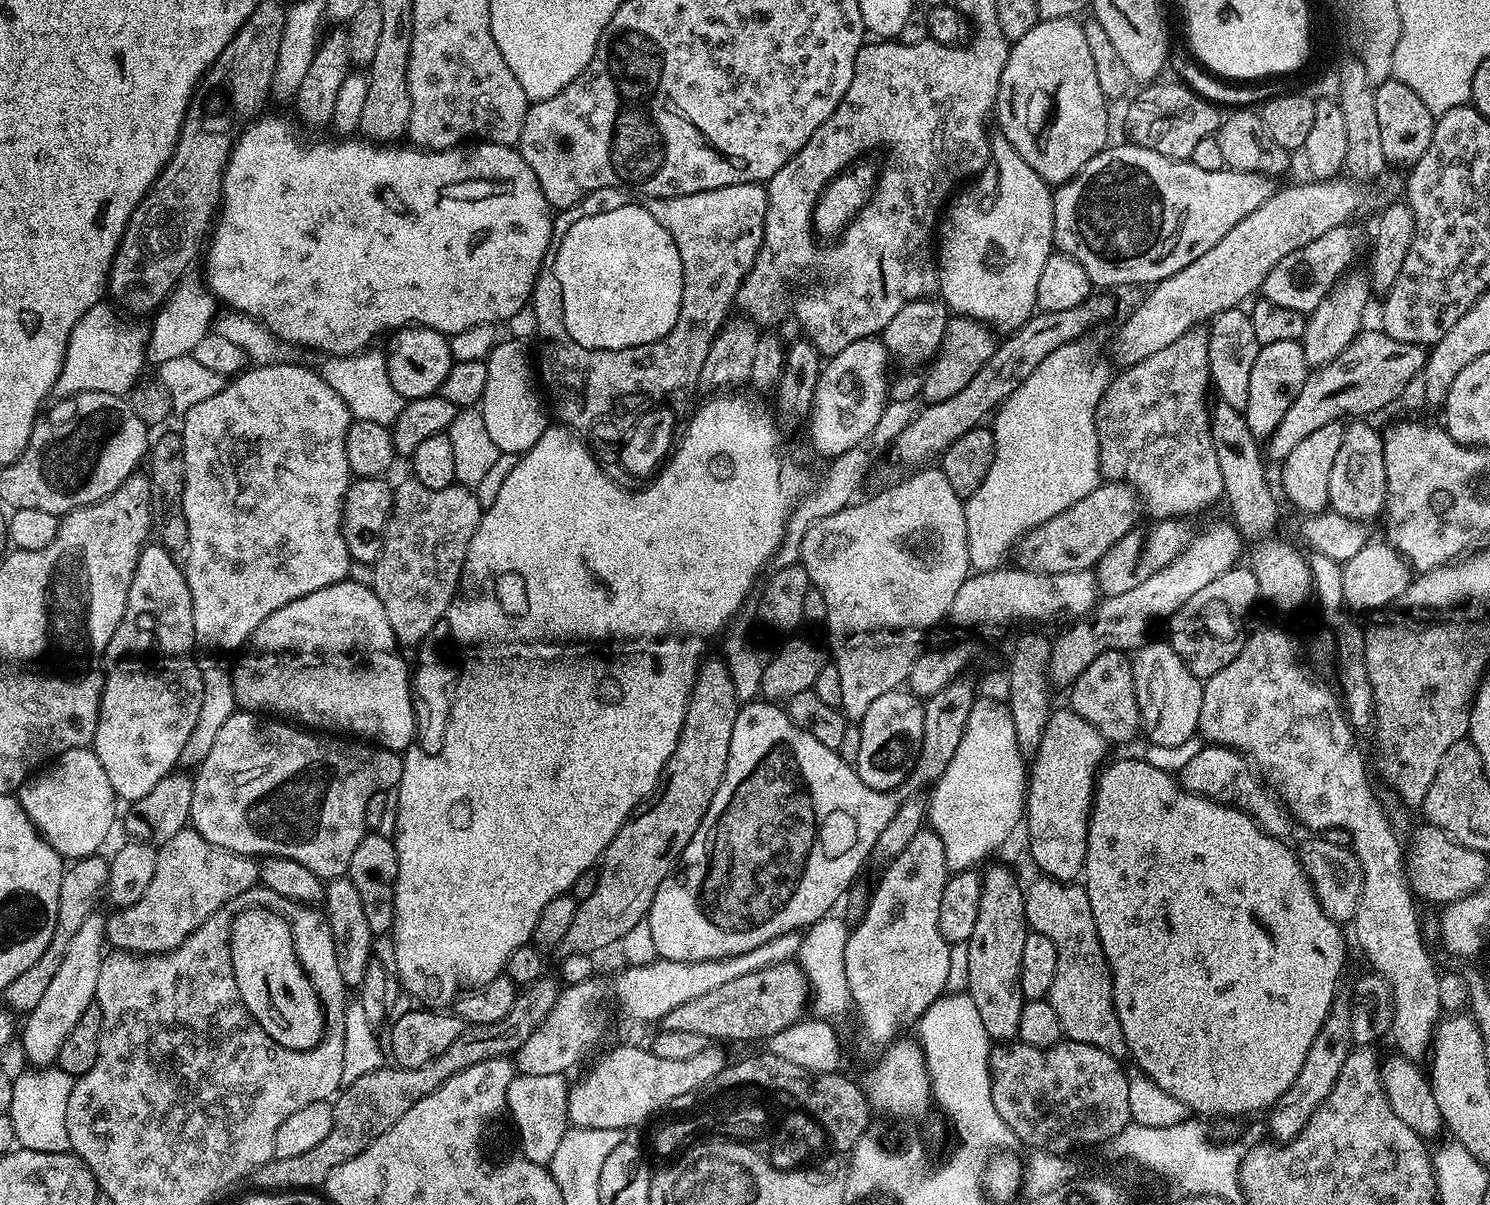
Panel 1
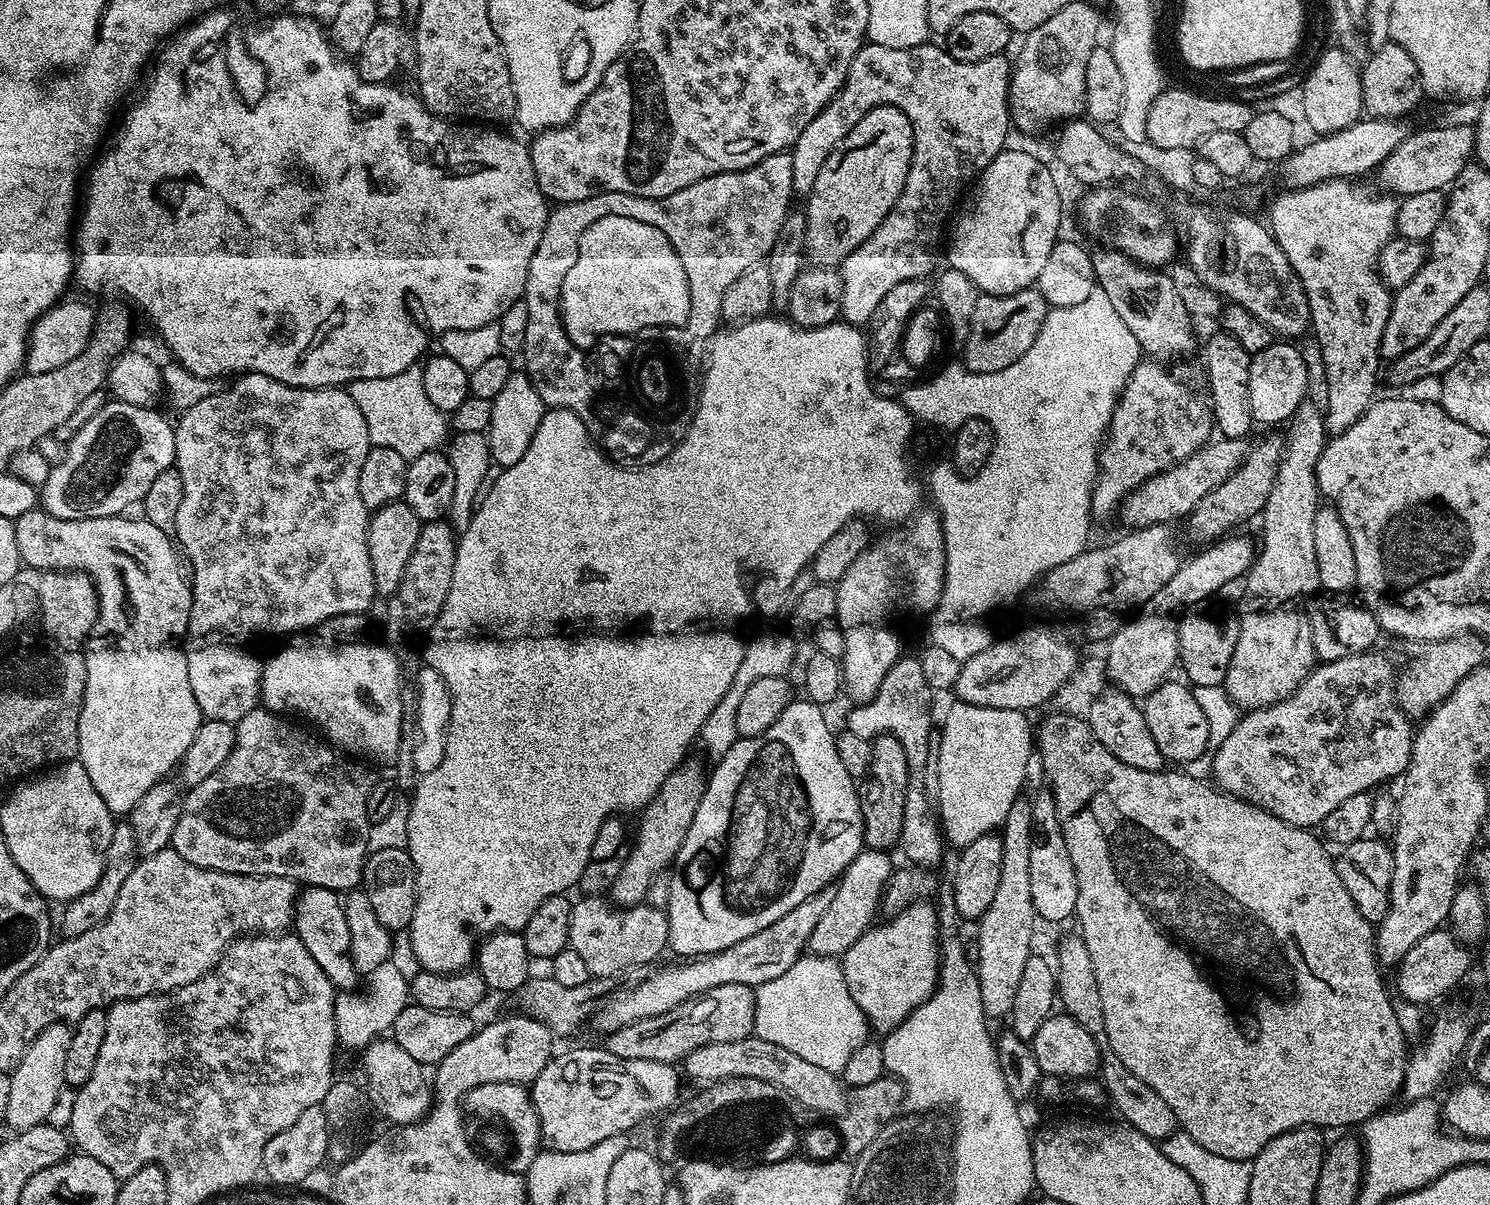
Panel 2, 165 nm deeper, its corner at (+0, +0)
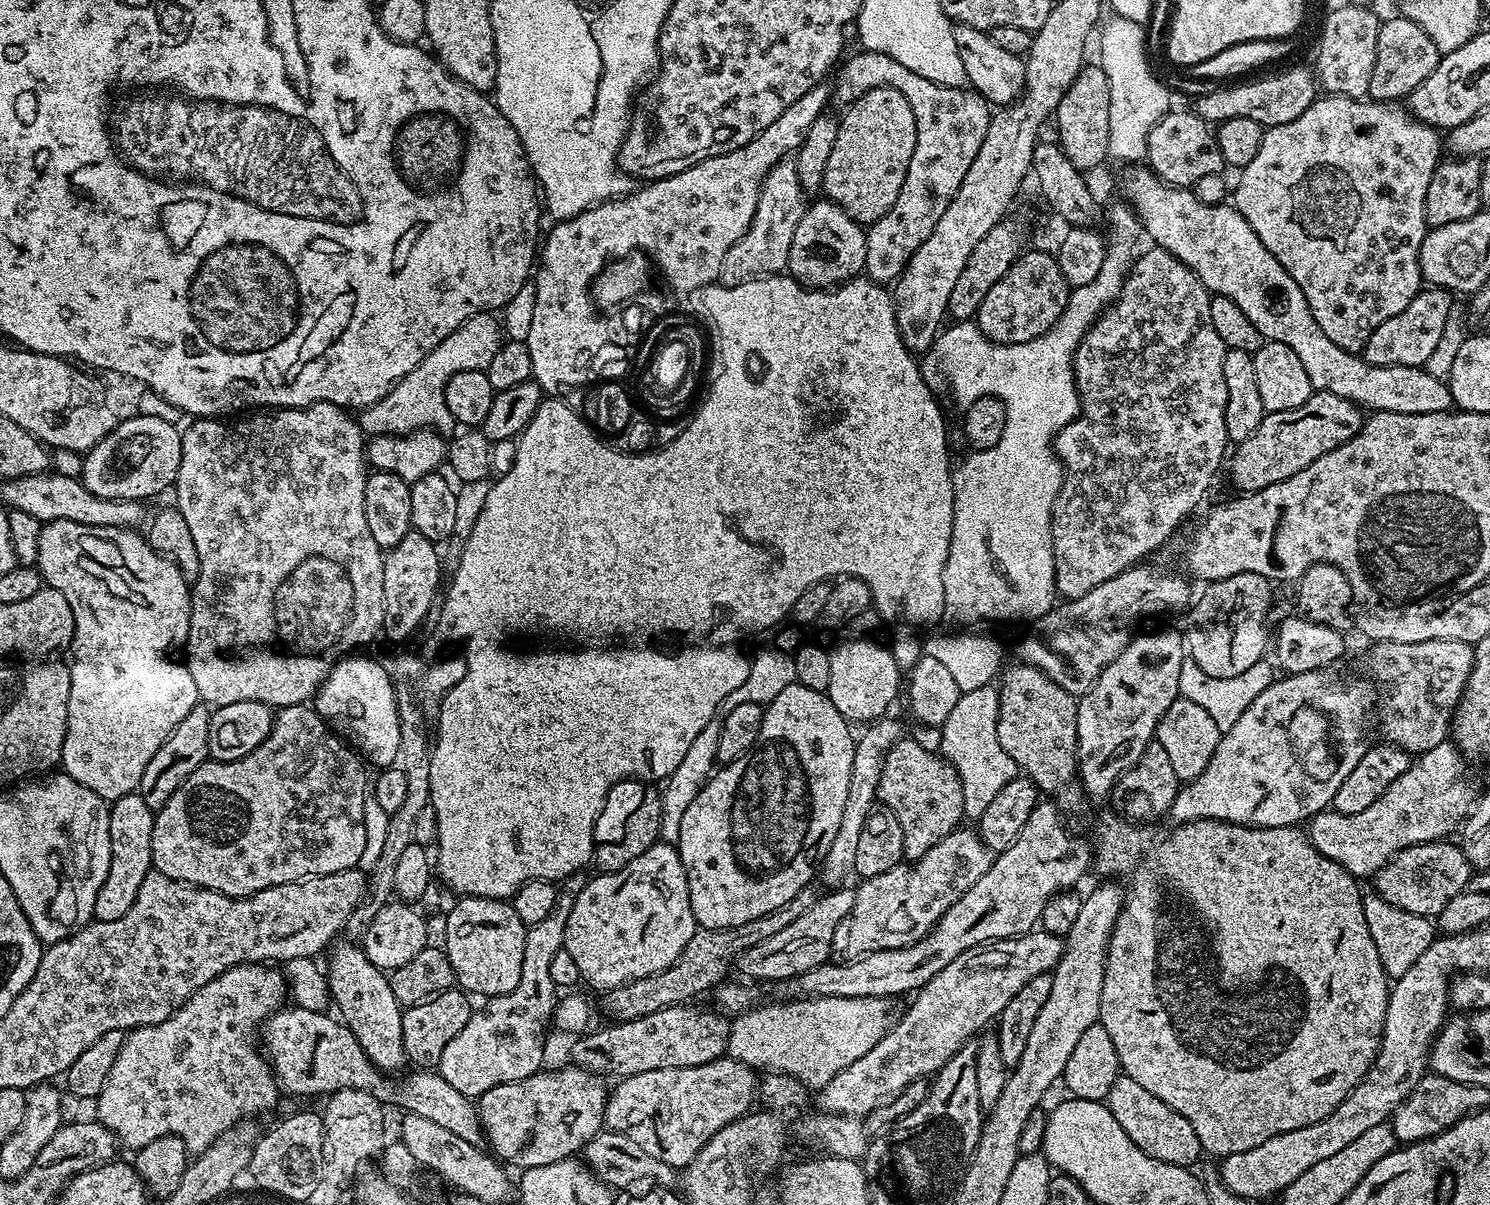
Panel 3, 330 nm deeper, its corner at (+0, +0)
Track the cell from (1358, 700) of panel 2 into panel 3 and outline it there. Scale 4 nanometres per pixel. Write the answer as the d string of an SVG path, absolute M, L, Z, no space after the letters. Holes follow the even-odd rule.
M1381 640L1371 645L1368 652L1368 668L1371 679L1377 685L1385 684L1388 693L1383 693L1378 704L1378 716L1384 723L1385 741L1399 746L1403 752L1419 754L1426 750L1434 750L1434 746L1445 743L1449 739L1452 727L1452 715L1464 696L1464 688L1470 678L1470 670L1474 662L1473 645L1457 640L1431 640L1430 642L1394 642Z

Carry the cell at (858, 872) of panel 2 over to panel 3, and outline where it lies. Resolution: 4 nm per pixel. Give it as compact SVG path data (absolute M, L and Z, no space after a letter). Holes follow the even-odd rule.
M841 886L825 893L825 896L823 893L814 902L814 906L810 906L810 910L806 910L806 914L802 914L802 918L790 922L786 930L773 934L771 938L766 938L766 942L758 942L758 946L742 953L735 963L738 972L740 968L742 975L753 976L756 980L791 982L806 970L814 970L814 966L829 963L831 956L828 955L832 952L832 939L838 936L842 925L852 916L856 893L848 886Z

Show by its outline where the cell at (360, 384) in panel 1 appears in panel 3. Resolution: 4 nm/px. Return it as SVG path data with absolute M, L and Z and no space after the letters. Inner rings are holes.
M490 312L474 314L474 318L462 322L462 326L458 326L458 330L454 330L454 334L446 334L446 338L442 338L442 342L438 342L438 346L434 346L434 350L430 350L430 354L426 354L424 361L418 366L414 366L414 370L410 370L410 374L406 374L400 381L392 385L390 391L381 400L374 402L359 413L358 423L361 432L369 437L405 436L407 432L413 432L419 428L435 428L441 434L448 434L451 428L457 427L457 423L450 414L450 410L446 410L444 394L446 382L450 382L450 378L454 378L454 374L458 374L462 370L486 370L490 366L490 358L494 358L494 354L498 354L501 343L501 321Z

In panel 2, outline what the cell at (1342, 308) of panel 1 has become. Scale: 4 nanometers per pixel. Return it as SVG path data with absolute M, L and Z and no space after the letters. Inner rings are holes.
M1311 402L1300 404L1287 428L1276 485L1270 490L1270 498L1262 513L1264 548L1262 544L1255 562L1242 580L1254 612L1275 612L1277 608L1291 605L1291 600L1308 596L1320 588L1318 558L1314 558L1314 518L1316 509L1322 504L1320 487L1316 485L1316 467L1326 443L1321 407Z

